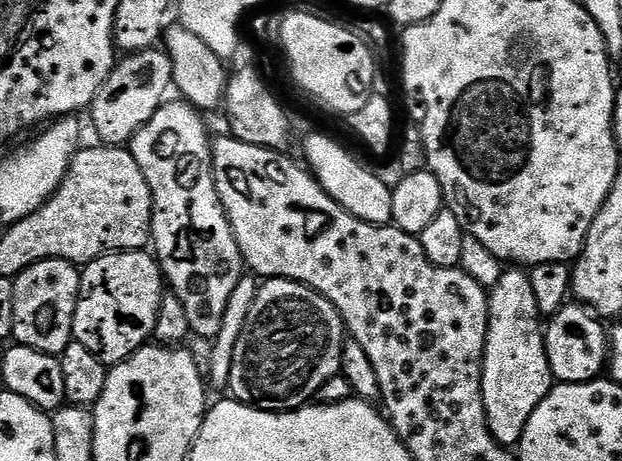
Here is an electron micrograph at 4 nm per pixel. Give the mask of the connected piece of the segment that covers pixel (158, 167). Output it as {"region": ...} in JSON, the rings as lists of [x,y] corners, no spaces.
{"region":[[[181,98],[172,100],[162,103],[156,114],[152,114],[152,118],[148,118],[148,122],[136,130],[130,139],[128,151],[132,158],[136,158],[136,166],[144,170],[144,178],[148,178],[148,186],[152,190],[154,213],[150,223],[150,239],[158,267],[162,269],[169,287],[170,284],[174,287],[171,288],[172,294],[184,302],[191,333],[213,341],[220,334],[220,322],[224,318],[224,310],[228,310],[228,298],[232,298],[236,282],[243,278],[244,265],[234,231],[216,190],[212,135],[202,121],[203,113]]]}

